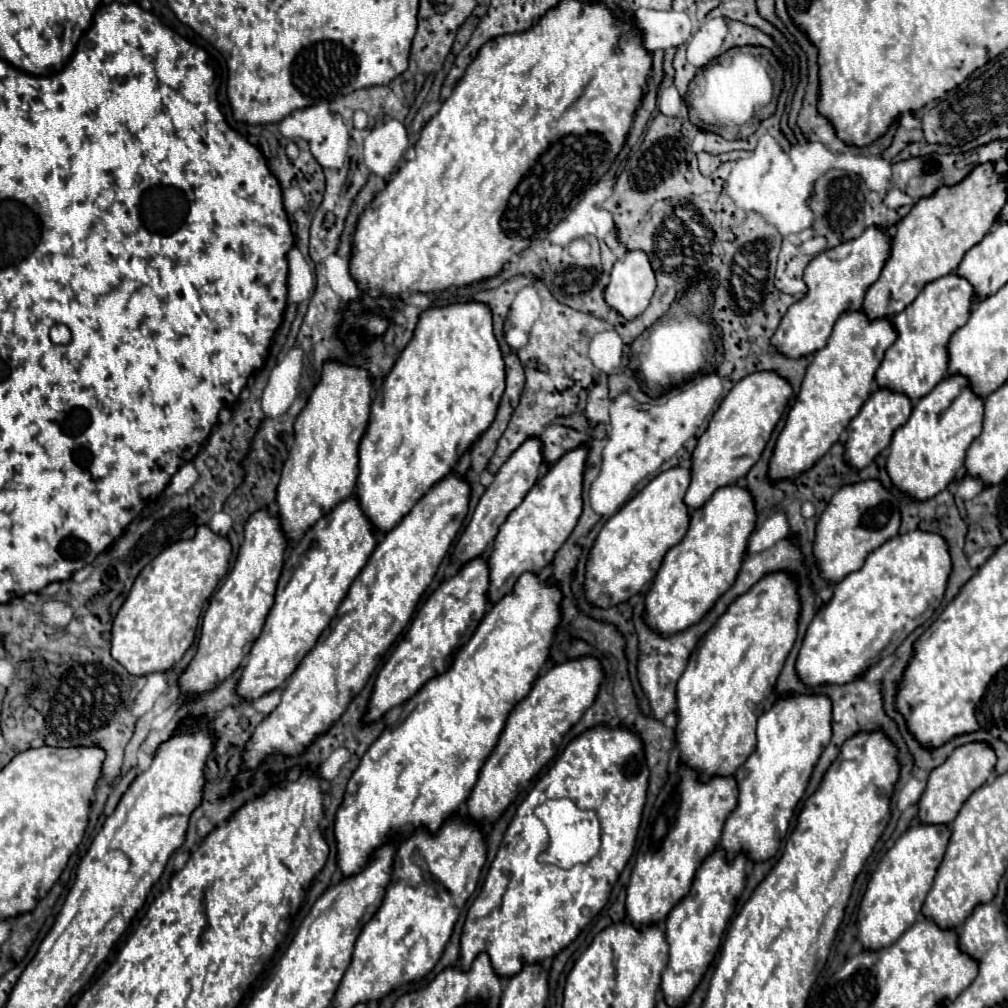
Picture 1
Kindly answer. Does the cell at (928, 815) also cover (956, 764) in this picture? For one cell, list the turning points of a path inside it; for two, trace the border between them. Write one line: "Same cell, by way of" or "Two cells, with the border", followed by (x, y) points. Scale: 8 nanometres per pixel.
Same cell, by way of (932, 815)

